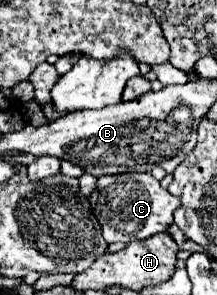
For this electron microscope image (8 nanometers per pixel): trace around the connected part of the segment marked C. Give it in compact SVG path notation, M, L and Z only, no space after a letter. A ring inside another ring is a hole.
M116 174L98 178L98 188L90 194L90 206L102 226L102 236L110 242L130 244L134 240L146 240L154 234L166 232L172 224L172 214L180 206L180 200L168 194L150 174Z

